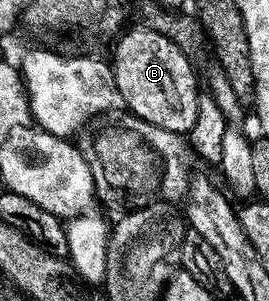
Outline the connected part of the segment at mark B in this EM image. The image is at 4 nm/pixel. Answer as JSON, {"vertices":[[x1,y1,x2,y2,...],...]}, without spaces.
{"vertices":[[142,27,134,28,128,28,118,38,119,46,115,49,113,60,115,86,123,96,123,105,143,121,165,131,190,134,197,119,197,103,201,96,199,81,195,78,196,66,165,35]]}

